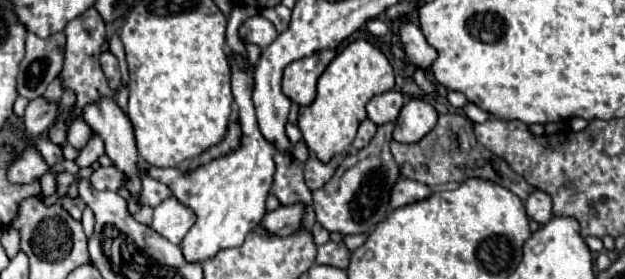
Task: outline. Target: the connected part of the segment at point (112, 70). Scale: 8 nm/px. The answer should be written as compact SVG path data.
M102 52L100 56L100 64L102 64L102 70L108 78L108 84L118 90L120 88L120 72L118 72L118 60L112 52Z

